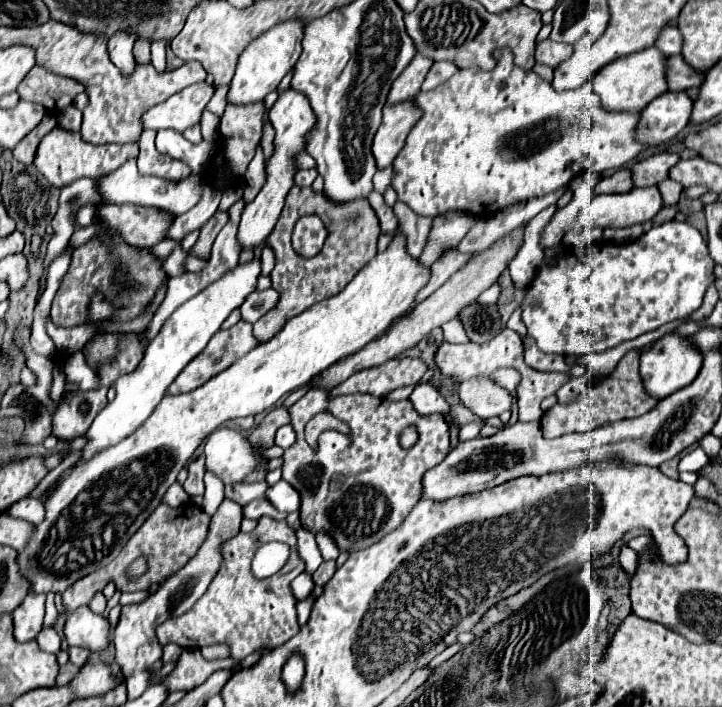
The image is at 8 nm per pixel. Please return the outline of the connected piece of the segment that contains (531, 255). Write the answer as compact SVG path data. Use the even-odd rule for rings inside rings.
M556 205L546 207L540 211L526 227L524 227L524 241L516 253L516 257L510 261L510 277L516 285L516 289L524 291L532 279L536 277L540 263L544 259L544 249L542 249L542 231L544 227L552 221L554 213L558 211Z

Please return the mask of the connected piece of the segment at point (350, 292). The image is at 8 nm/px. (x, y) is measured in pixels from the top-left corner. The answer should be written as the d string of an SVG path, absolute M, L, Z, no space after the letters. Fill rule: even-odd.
M396 227L386 251L378 253L368 265L364 265L338 295L324 299L314 307L302 311L300 315L288 319L274 339L260 343L252 353L238 359L234 365L212 377L202 387L190 393L166 395L154 409L154 415L148 417L142 427L138 427L130 437L122 439L120 443L100 451L88 463L76 467L76 471L72 471L72 475L68 475L68 479L64 479L64 483L60 483L60 487L52 491L52 495L48 495L48 499L44 501L46 519L36 525L28 547L20 553L20 567L24 567L24 575L28 575L34 593L62 593L76 579L108 565L120 553L124 543L134 535L134 531L160 505L168 487L176 483L180 469L186 467L198 445L214 429L218 429L228 419L256 415L270 409L282 395L306 385L310 377L318 375L328 365L364 347L414 303L418 291L428 283L428 279L430 267L426 267L418 257L412 257L408 253L406 235L400 231L400 227Z

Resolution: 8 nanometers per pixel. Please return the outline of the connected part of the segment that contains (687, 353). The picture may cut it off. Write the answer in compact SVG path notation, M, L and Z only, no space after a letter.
M678 333L664 335L650 351L642 353L642 357L640 357L640 377L644 381L644 389L652 397L660 397L660 399L690 385L696 379L700 367L702 367L700 351L696 351L690 343L686 343L686 337L682 337Z

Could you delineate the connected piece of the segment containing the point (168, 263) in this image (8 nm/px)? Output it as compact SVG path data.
M174 249L166 259L164 259L164 269L170 277L178 277L186 273L186 257L188 253L184 249Z

